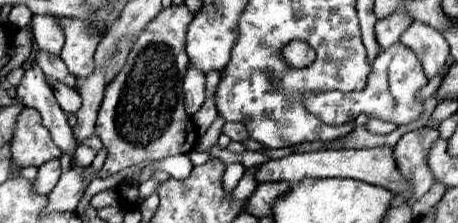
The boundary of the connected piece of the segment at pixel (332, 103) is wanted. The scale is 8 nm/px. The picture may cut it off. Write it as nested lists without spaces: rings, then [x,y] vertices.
[[[398,42],[386,48],[386,52],[378,54],[368,76],[368,86],[362,92],[310,92],[304,96],[304,106],[310,114],[332,126],[340,126],[346,120],[354,120],[360,112],[396,124],[410,124],[424,114],[424,100],[418,96],[418,90],[426,84],[426,74],[422,72],[422,64],[418,64],[418,56],[414,56],[410,48]]]

